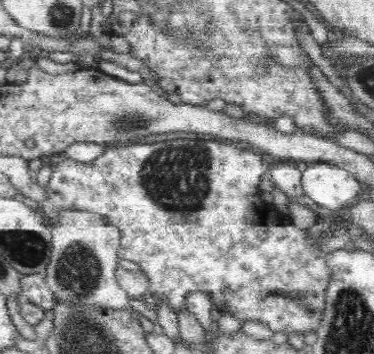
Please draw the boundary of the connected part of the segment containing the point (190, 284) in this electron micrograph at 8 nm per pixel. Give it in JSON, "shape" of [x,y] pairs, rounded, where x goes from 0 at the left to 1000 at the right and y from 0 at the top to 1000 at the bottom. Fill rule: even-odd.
{"shape":[[[471,390],[460,395],[417,401],[417,407],[332,407],[310,418],[278,418],[275,435],[241,460],[217,460],[184,446],[174,446],[152,466],[142,466],[136,508],[123,525],[123,559],[107,565],[104,593],[118,599],[123,616],[142,627],[168,593],[227,593],[259,599],[283,633],[313,641],[324,661],[318,729],[342,732],[369,746],[388,785],[398,791],[398,819],[382,836],[382,850],[409,870],[417,859],[447,859],[468,884],[487,887],[497,876],[497,836],[508,825],[556,825],[567,836],[572,859],[604,864],[610,887],[626,887],[642,910],[658,904],[690,904],[711,915],[733,944],[762,938],[765,944],[818,944],[829,932],[845,932],[856,921],[866,870],[872,870],[872,814],[888,797],[888,760],[872,743],[872,718],[893,706],[952,706],[947,678],[936,655],[914,633],[898,633],[893,661],[861,684],[861,695],[840,695],[850,667],[824,667],[818,647],[791,644],[786,633],[751,624],[751,607],[733,596],[727,579],[701,568],[698,537],[690,531],[711,475],[711,446],[676,418],[636,418],[631,401],[583,401],[575,390],[497,393]]]}

